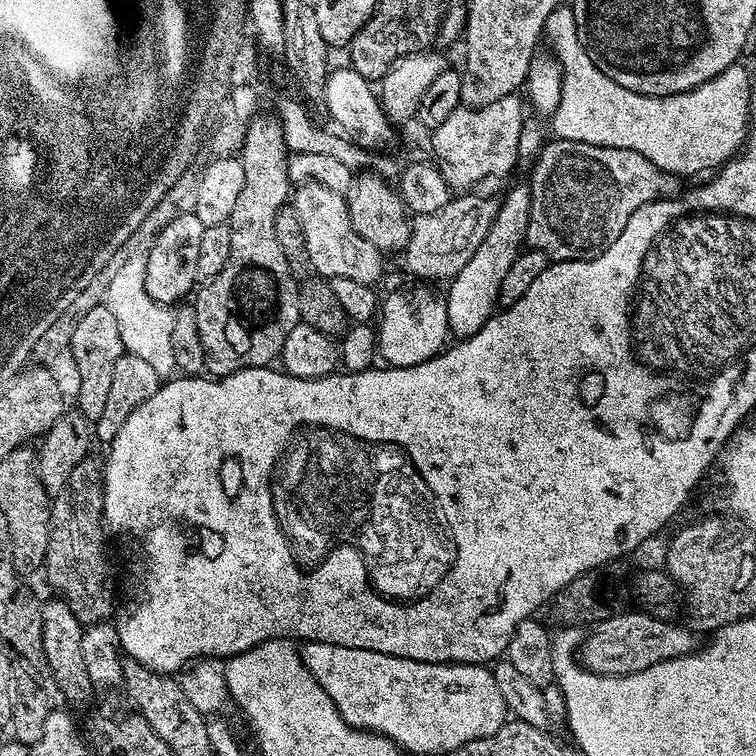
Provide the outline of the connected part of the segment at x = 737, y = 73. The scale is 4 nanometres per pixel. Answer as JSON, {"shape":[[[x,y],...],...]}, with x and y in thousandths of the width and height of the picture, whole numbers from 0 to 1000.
{"shape":[[[742,3],[730,15],[728,24],[722,24],[720,48],[722,58],[725,53],[726,61],[731,63],[726,65],[741,83],[741,91],[746,94],[741,134],[728,155],[729,179],[734,184],[775,188],[798,196],[839,198],[878,228],[893,233],[921,230],[937,221],[940,225],[948,224],[980,200],[992,168],[989,147],[996,147],[997,140],[992,135],[992,108],[996,102],[987,91],[979,90],[978,83],[968,85],[943,106],[935,106],[929,114],[910,122],[898,122],[890,127],[851,127],[839,119],[817,114],[817,108],[802,103],[802,98],[796,98],[796,93],[791,93],[786,82],[780,82],[780,71],[775,71],[770,56],[765,56],[765,34],[755,4]]]}

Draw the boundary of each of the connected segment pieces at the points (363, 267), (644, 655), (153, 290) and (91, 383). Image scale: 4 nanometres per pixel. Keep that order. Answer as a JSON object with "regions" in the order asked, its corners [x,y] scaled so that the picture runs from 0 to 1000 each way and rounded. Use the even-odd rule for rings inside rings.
{"regions":[[[[398,242],[389,254],[389,274],[394,294],[399,294],[399,310],[405,310],[407,347],[417,364],[425,368],[468,368],[468,373],[480,376],[499,374],[497,369],[508,360],[509,340],[501,328],[484,320],[484,315],[468,304],[460,287],[460,267],[454,258],[431,245]]],[[[835,808],[811,812],[806,820],[787,827],[779,835],[783,836],[779,841],[776,837],[769,845],[765,873],[776,888],[800,897],[832,894],[866,878],[907,868],[922,856],[919,847],[922,843],[909,829],[906,829],[907,832],[898,831],[894,823],[876,820],[872,813],[861,810]]],[[[258,279],[234,284],[229,292],[218,295],[210,303],[213,307],[190,344],[190,377],[198,394],[204,394],[210,402],[228,405],[242,398],[247,393],[243,390],[261,380],[262,325],[267,325],[270,303],[267,288],[262,288]]],[[[134,399],[118,406],[112,415],[111,429],[104,427],[95,433],[93,448],[101,462],[106,463],[106,475],[101,479],[101,492],[106,496],[106,515],[101,519],[104,544],[118,556],[126,558],[140,542],[140,526],[146,522],[146,511],[149,509],[151,484],[156,474],[167,468],[161,452],[161,437],[156,437],[156,426],[151,415],[146,415],[142,401]]]]}

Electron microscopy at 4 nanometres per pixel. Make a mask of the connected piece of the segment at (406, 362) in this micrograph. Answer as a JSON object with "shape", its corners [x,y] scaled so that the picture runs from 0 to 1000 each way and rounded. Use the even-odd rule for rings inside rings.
{"shape":[[[556,378],[561,381],[534,381],[516,388],[511,397],[504,398],[501,423],[503,431],[497,439],[499,443],[499,462],[501,470],[507,471],[509,480],[517,485],[542,487],[548,483],[560,481],[578,470],[586,462],[586,452],[590,442],[594,443],[595,435],[593,433],[593,407],[591,398],[582,390],[582,393],[563,382],[567,380]]]}

